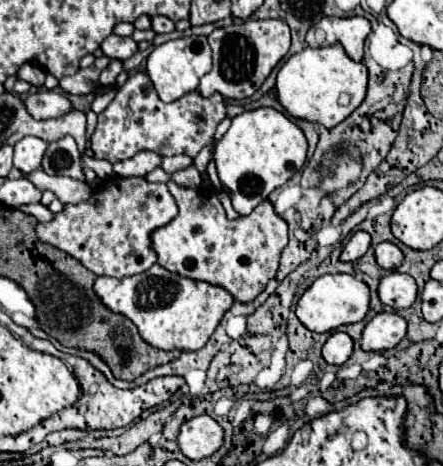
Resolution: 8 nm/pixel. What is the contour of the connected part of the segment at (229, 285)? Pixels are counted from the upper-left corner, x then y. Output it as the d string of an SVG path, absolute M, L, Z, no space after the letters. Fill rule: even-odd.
M167 181L171 195L179 205L177 217L153 233L157 263L165 269L225 287L237 301L253 301L269 279L275 277L279 255L287 245L287 223L275 213L273 203L265 199L249 215L229 219L215 193L207 189L187 189Z

